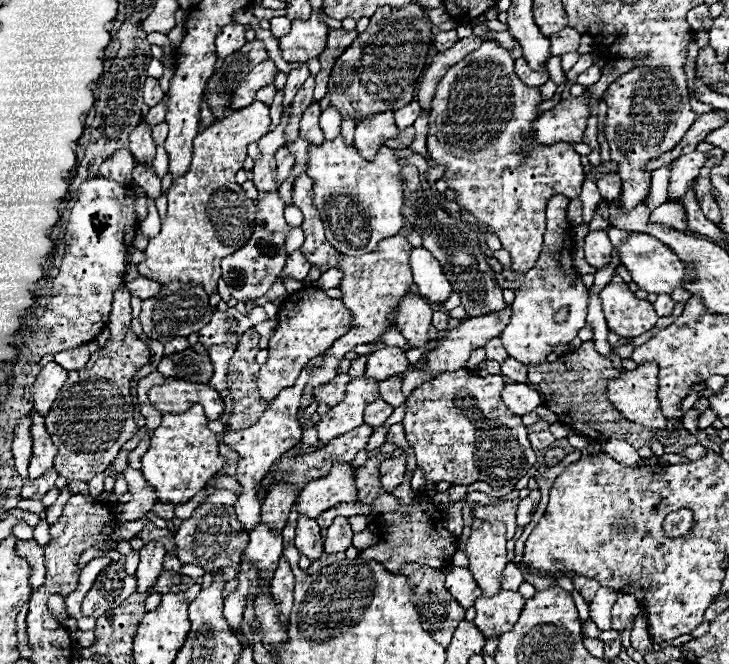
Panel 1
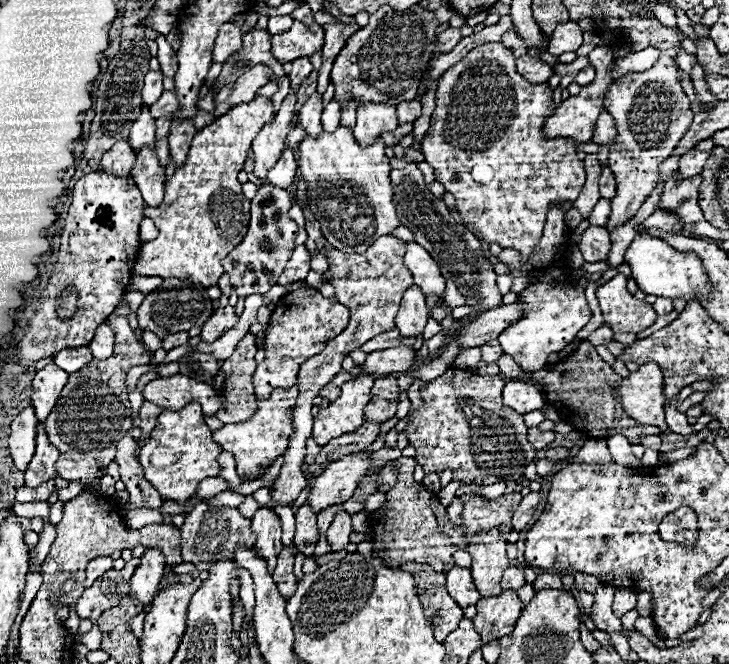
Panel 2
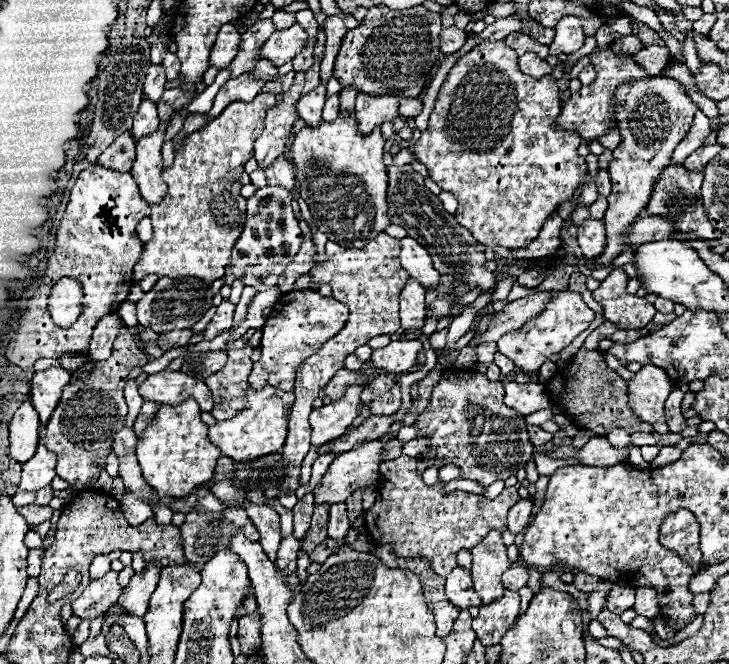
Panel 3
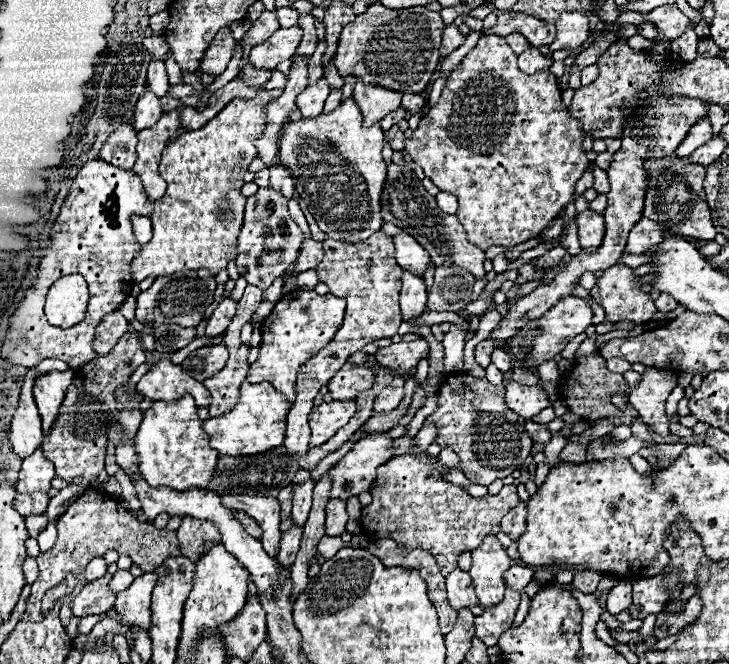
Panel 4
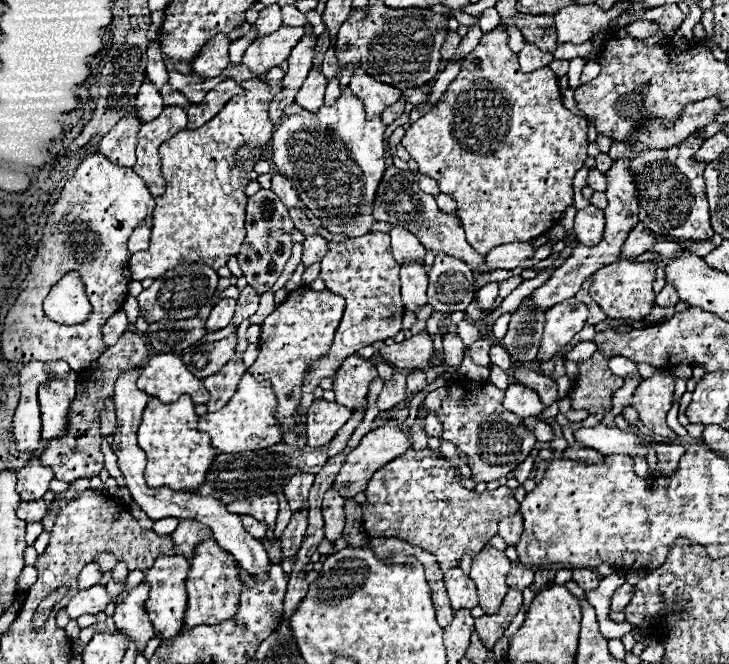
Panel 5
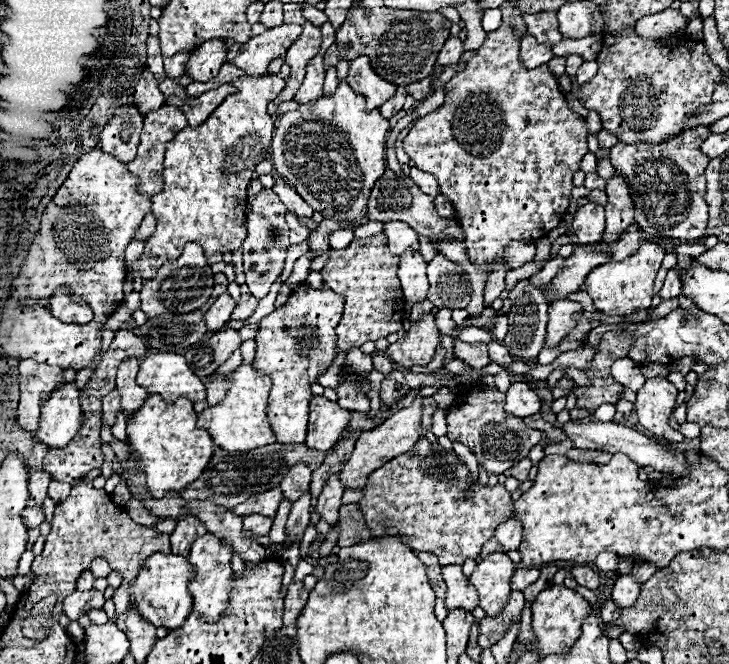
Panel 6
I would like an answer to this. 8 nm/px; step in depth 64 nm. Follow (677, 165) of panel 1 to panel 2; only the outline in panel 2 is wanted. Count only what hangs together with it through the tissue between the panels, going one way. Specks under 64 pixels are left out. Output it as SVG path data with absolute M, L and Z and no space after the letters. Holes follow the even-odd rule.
M690 150L688 154L684 154L680 158L680 174L684 174L684 178L690 178L692 174L700 174L704 168L704 162L712 156L710 152L700 152L700 150Z

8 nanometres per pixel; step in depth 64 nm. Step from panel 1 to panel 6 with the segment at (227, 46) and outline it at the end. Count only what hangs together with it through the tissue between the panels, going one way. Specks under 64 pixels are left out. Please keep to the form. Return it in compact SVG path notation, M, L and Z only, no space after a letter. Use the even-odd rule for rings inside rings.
M222 38L208 40L190 54L184 74L190 76L194 82L208 82L218 74L222 64L226 64L224 40Z

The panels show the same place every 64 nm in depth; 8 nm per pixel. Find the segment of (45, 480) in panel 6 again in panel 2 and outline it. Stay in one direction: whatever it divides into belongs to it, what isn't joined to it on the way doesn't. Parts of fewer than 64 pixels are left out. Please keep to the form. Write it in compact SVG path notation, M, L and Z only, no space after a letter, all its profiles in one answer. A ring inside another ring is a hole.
M38 424L38 436L36 436L36 452L30 460L28 468L24 470L24 486L26 488L38 488L50 478L56 476L54 462L58 460L58 450L50 446L46 430L42 424Z

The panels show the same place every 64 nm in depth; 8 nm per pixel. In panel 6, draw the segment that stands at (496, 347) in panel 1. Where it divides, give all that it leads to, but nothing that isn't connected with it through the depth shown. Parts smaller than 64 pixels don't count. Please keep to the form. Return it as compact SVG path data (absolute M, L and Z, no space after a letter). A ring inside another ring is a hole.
M456 340L454 354L456 354L456 360L462 360L462 362L470 364L472 368L482 368L482 366L490 364L488 346L482 342L480 344L466 344L462 340Z

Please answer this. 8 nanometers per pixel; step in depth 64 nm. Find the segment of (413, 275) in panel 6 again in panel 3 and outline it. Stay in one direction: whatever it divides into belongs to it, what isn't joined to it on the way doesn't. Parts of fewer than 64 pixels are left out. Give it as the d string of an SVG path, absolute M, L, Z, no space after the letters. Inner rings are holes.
M408 278L404 290L400 292L400 324L406 330L420 330L424 326L426 302L424 286L416 278Z

